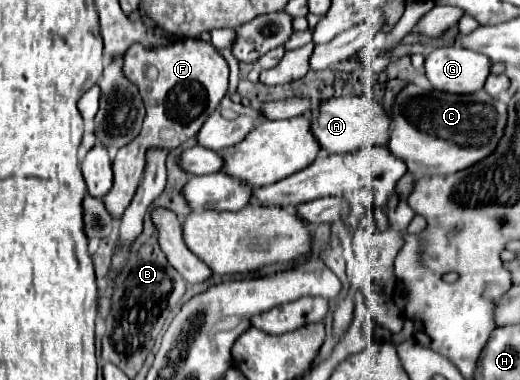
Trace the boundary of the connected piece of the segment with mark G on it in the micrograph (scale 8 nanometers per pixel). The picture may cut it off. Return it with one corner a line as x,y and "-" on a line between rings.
440,47
426,57
424,69
434,89
462,95
484,87
490,73
490,59
464,47

